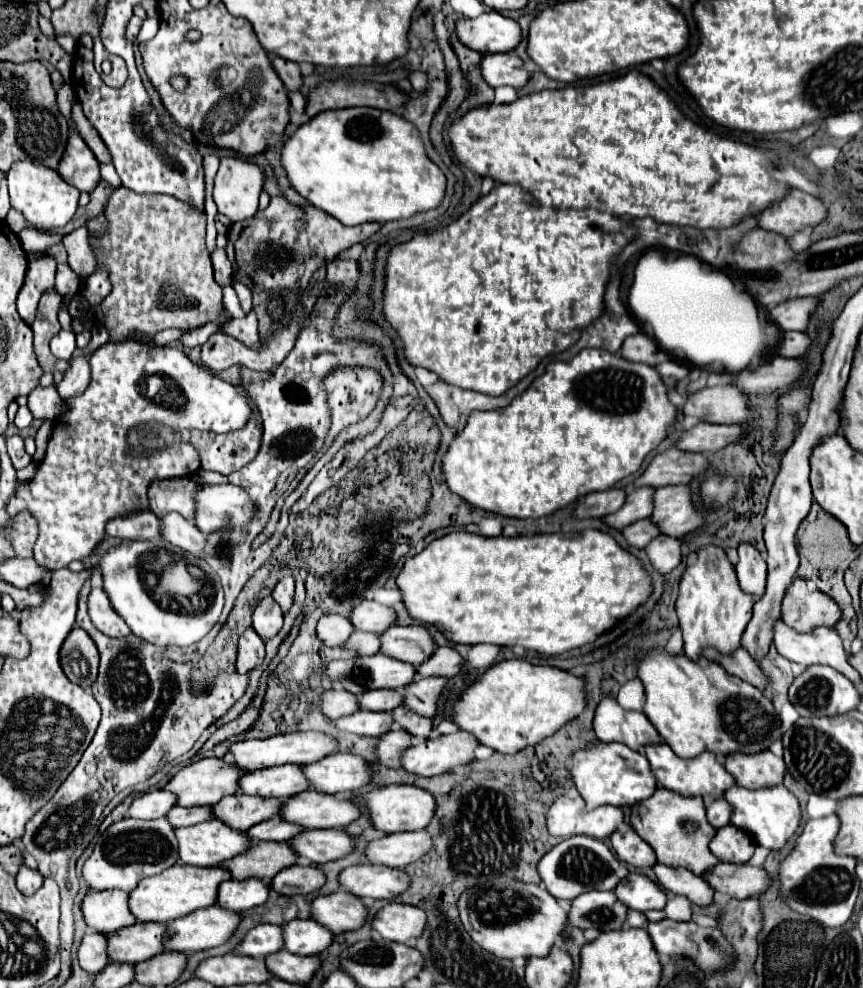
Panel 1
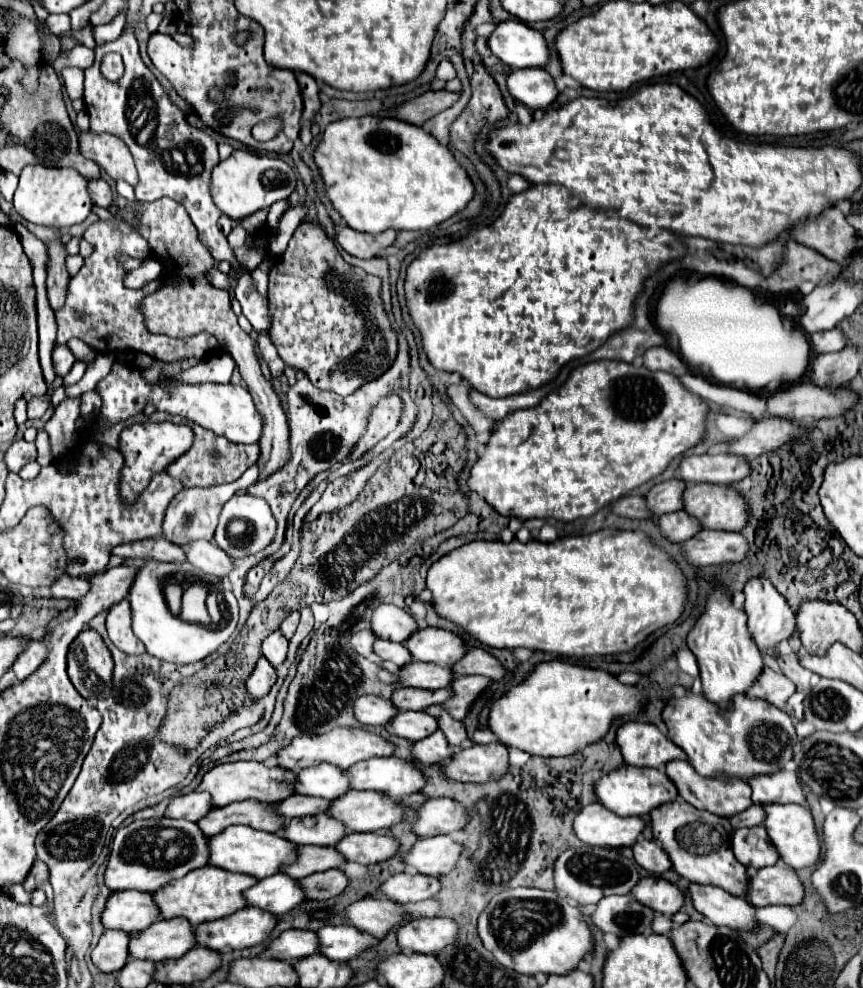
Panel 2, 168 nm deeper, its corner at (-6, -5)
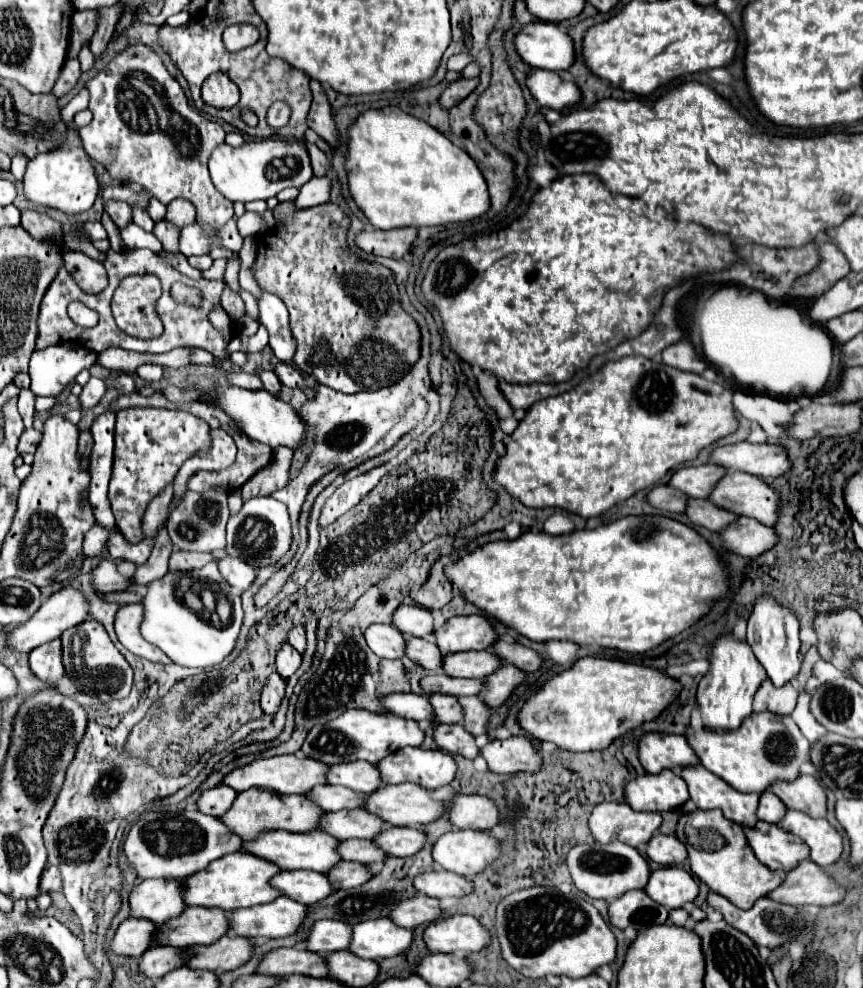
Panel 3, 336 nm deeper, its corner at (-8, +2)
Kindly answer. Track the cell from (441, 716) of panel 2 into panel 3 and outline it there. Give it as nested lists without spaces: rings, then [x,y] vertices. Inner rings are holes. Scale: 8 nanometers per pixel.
[[[463,696],[461,706],[465,710],[465,730],[471,732],[473,736],[487,734],[487,724],[491,718],[491,712],[481,704],[479,696]]]

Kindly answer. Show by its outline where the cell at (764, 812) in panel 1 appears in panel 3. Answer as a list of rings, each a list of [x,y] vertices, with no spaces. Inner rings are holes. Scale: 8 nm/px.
[[[787,810],[779,828],[799,836],[811,848],[811,860],[823,868],[835,864],[843,852],[843,836],[825,820],[811,818],[797,810]]]

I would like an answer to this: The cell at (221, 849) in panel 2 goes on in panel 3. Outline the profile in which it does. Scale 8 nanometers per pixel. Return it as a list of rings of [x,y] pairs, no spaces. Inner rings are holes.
[[[277,830],[277,832],[263,832],[253,842],[243,842],[241,850],[273,862],[281,870],[313,870],[313,872],[327,874],[341,860],[341,856],[337,856],[337,842],[339,842],[337,838],[333,838],[321,830],[313,830],[313,832],[305,832],[305,834]]]

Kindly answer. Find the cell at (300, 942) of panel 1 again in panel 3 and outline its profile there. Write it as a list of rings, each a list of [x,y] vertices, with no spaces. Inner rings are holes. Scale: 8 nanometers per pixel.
[[[379,918],[353,926],[353,942],[349,950],[359,958],[383,960],[403,954],[411,948],[411,942],[413,930],[401,928],[389,918]]]

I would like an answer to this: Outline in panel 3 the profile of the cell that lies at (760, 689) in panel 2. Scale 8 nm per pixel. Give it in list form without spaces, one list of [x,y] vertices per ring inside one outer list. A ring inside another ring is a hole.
[[[765,680],[761,684],[761,688],[757,690],[755,700],[753,700],[753,710],[755,712],[769,710],[769,712],[779,714],[779,716],[789,716],[795,710],[795,704],[797,704],[797,692],[795,692],[795,688],[791,684],[775,688],[769,682],[771,680]]]

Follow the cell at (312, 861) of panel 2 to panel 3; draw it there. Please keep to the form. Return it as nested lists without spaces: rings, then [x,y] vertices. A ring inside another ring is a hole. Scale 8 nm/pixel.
[[[345,840],[339,844],[339,854],[343,860],[355,860],[361,864],[383,862],[387,858],[387,854],[377,848],[373,840]]]

